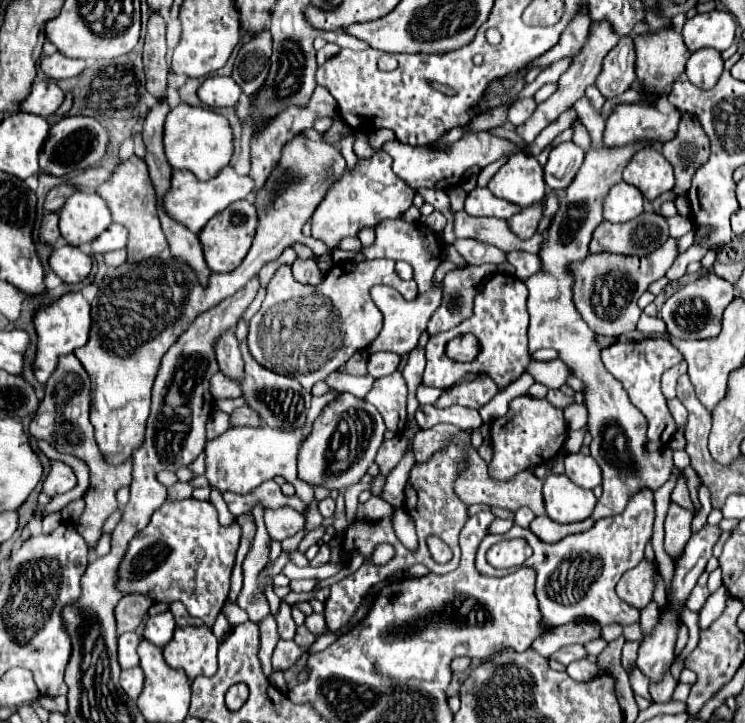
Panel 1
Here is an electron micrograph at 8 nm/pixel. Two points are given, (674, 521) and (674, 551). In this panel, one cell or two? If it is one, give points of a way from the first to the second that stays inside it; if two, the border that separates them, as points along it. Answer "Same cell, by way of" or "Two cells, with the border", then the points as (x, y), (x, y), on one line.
Same cell, by way of (679, 536)

